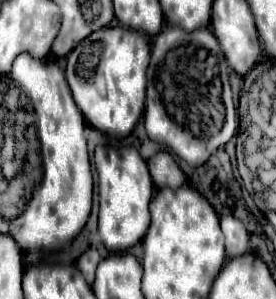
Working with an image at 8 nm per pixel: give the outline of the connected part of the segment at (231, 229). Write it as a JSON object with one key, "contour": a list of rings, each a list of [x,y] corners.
{"contour":[[[233,214],[221,218],[221,230],[225,236],[225,248],[227,248],[227,258],[241,256],[249,252],[249,234],[239,218]]]}

